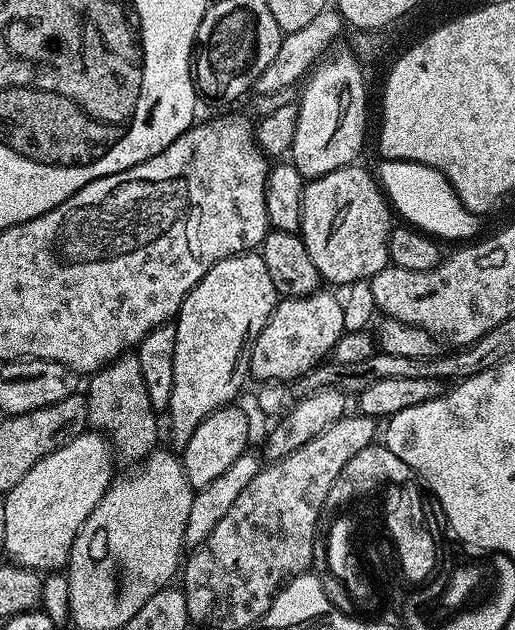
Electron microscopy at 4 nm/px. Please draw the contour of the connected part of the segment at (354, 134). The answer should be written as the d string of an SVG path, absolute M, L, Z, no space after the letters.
M348 52L321 59L307 73L299 89L298 122L290 149L290 162L305 178L325 176L344 168L353 163L364 148L364 131L368 128L368 92L360 73L361 61Z

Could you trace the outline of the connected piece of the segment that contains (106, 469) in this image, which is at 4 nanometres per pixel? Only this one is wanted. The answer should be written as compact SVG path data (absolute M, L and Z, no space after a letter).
M85 430L73 440L65 442L58 450L46 454L42 462L30 466L26 478L22 478L22 482L18 482L18 486L14 486L3 497L4 548L8 551L7 559L11 563L41 574L55 573L52 572L55 568L63 569L67 565L78 530L84 525L94 506L98 506L102 494L106 494L108 485L114 479L112 456L114 457L114 449L101 433Z

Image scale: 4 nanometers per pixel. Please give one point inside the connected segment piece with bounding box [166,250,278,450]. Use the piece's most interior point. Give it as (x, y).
(218, 322)

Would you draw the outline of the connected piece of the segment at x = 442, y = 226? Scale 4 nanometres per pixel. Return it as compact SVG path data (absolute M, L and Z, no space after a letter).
M384 160L381 165L378 171L379 183L391 207L399 215L401 212L411 227L441 241L468 242L477 235L475 232L480 228L481 217L466 210L450 182L438 170L428 168L425 164L412 164L409 160Z

